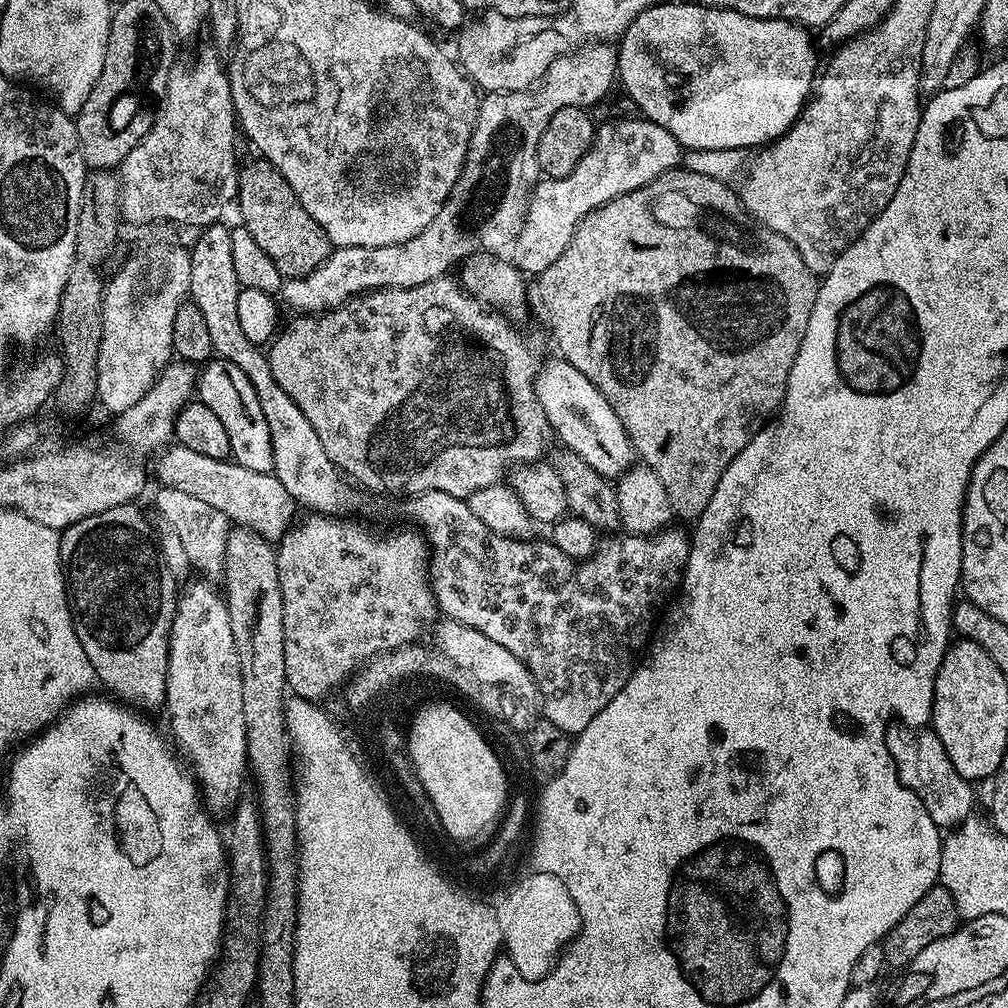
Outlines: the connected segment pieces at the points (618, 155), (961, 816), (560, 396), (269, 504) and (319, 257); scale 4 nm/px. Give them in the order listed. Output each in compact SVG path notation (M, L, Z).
M635 118L636 120L608 120L596 129L596 137L592 140L590 150L566 174L566 178L557 180L541 179L532 190L531 200L525 210L524 225L518 233L516 241L510 248L510 259L521 273L539 274L545 272L550 265L558 262L558 254L570 246L570 238L574 230L580 225L580 219L590 214L595 208L600 208L606 202L618 198L622 194L630 194L630 190L638 190L643 184L648 184L654 178L658 178L664 172L673 171L681 163L682 149L674 134L662 126L658 126L653 120Z
M908 726L889 727L886 734L886 746L890 750L890 758L896 767L896 773L901 782L909 788L926 806L926 814L934 818L941 830L951 830L964 823L973 815L972 788L973 785L958 770L954 770L954 762L946 755L946 746L938 742L936 733L931 730L920 730L915 736Z
M563 358L555 359L539 365L535 382L536 397L546 414L548 425L552 427L555 439L560 439L567 451L582 458L606 480L615 481L633 467L637 459L622 422L618 422L618 414L614 414L610 402L606 402L598 386L594 386L582 370L570 366Z
M179 446L169 447L159 453L160 461L154 468L154 476L161 481L163 487L182 490L185 494L194 494L194 498L202 498L214 510L222 510L229 521L245 528L252 528L273 542L284 531L289 531L288 523L292 520L294 501L286 494L286 486L278 482L272 472L246 470L246 466L237 464L231 459L219 460L206 458L206 454L194 454L194 450Z
M255 158L238 172L238 205L242 226L254 234L254 242L270 254L274 266L285 278L310 274L333 252L334 246L328 240L326 230L306 214L306 206L298 202L290 182L268 160Z

